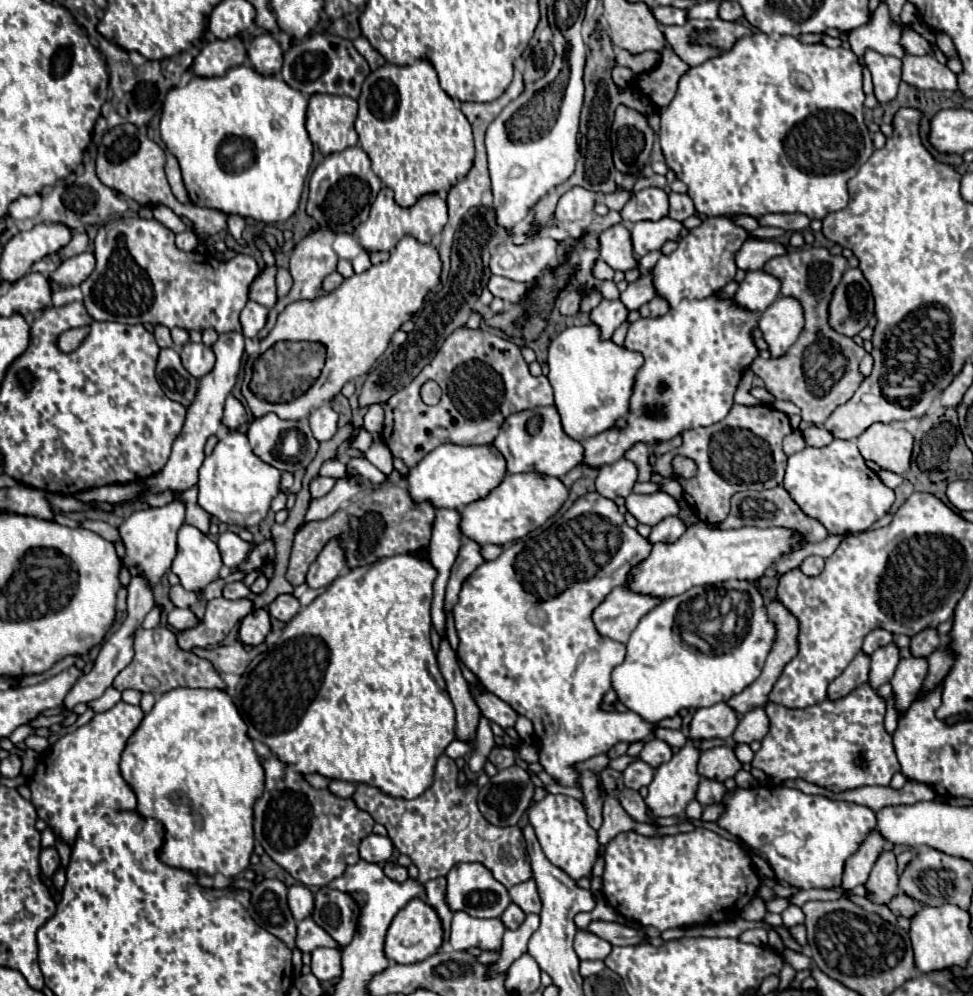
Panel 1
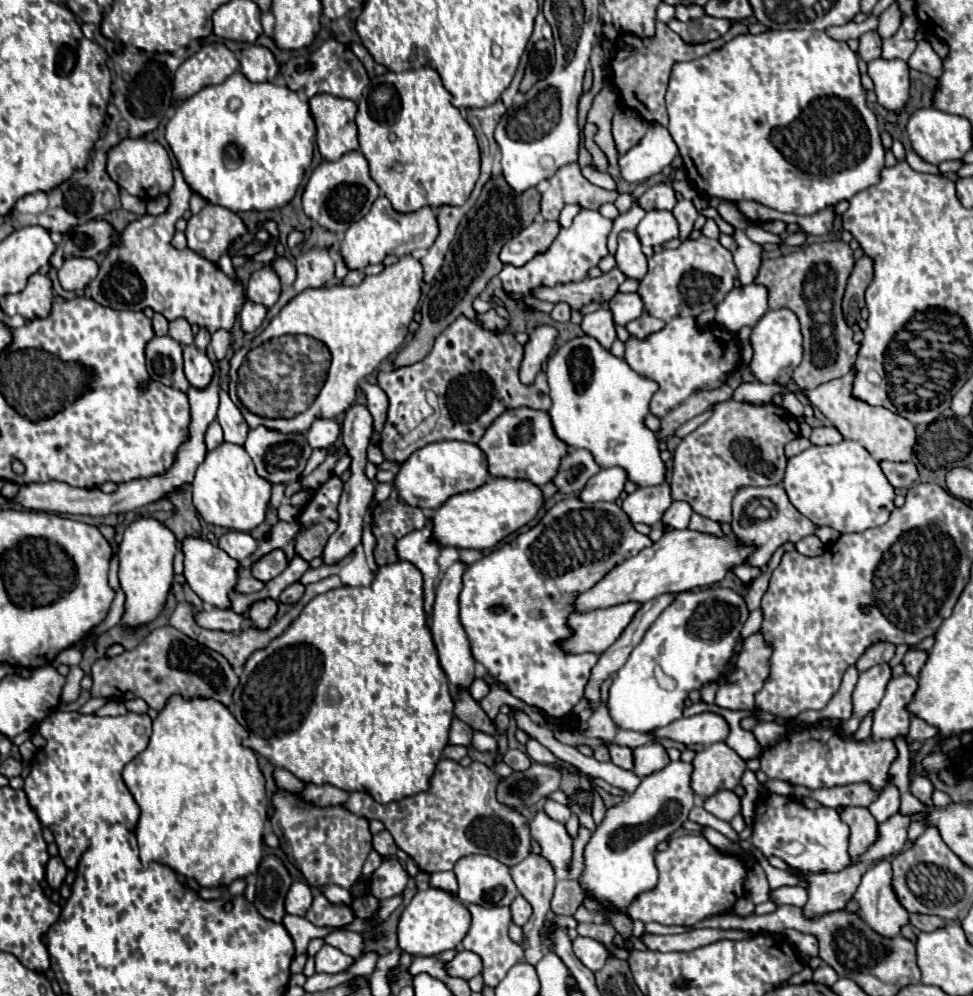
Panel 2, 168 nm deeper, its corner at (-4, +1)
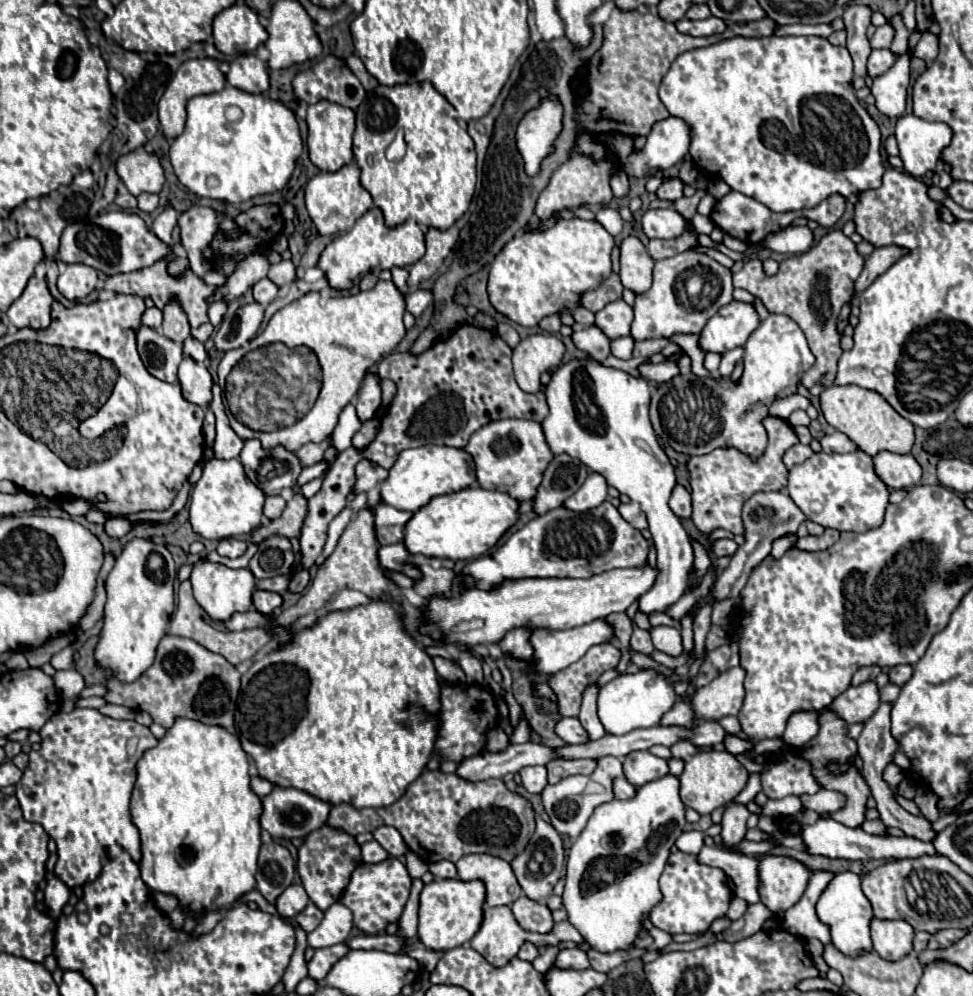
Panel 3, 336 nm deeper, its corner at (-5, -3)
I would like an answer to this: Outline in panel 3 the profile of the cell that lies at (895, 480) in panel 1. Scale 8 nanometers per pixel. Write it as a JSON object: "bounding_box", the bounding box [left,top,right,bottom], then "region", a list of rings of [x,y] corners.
{"bounding_box":[873,452,921,490],"region":[[[879,452],[879,456],[873,458],[877,476],[895,490],[909,490],[921,480],[921,466],[917,460],[907,456],[895,456],[893,452]]]}

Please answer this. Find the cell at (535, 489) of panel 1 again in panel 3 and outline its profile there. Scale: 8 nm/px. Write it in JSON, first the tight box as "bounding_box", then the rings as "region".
{"bounding_box":[405,488,519,560],"region":[[[465,488],[463,492],[453,492],[447,496],[437,496],[427,504],[427,508],[421,508],[413,514],[413,518],[407,522],[405,528],[405,546],[411,554],[425,554],[425,556],[437,556],[437,558],[451,558],[451,560],[473,560],[489,552],[499,538],[519,520],[519,500],[509,496],[507,492],[499,490],[485,490],[485,488]]]}

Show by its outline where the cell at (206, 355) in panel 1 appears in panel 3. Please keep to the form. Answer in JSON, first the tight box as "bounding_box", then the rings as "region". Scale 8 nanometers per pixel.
{"bounding_box":[179,356,213,406],"region":[[[183,356],[183,362],[179,364],[179,384],[183,390],[183,396],[199,406],[205,406],[211,402],[211,386],[213,378],[207,370],[207,366],[195,362],[191,356]]]}

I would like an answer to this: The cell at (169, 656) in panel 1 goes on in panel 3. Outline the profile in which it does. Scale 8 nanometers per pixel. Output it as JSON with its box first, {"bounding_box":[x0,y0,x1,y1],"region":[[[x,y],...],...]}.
{"bounding_box":[105,634,241,730],"region":[[[167,634],[157,646],[155,662],[135,682],[125,684],[117,680],[117,676],[107,676],[105,700],[111,704],[127,706],[131,710],[145,710],[151,714],[153,722],[165,728],[171,728],[173,720],[183,716],[233,730],[239,678],[241,674],[223,656],[203,648],[195,640]]]}

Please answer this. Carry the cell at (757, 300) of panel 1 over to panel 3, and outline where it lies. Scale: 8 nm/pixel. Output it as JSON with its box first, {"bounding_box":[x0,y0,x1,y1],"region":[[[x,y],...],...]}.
{"bounding_box":[701,302,759,354],"region":[[[729,302],[719,308],[719,312],[705,324],[701,332],[701,348],[705,352],[723,354],[731,348],[745,346],[751,332],[759,326],[759,316],[753,304],[747,302]]]}

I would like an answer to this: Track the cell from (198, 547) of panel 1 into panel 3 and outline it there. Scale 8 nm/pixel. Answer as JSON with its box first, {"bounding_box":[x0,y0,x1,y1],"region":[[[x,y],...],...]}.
{"bounding_box":[191,558,255,620],"region":[[[199,558],[193,564],[191,584],[193,584],[195,600],[213,620],[225,620],[235,612],[247,612],[251,608],[251,594],[255,590],[255,578],[251,576],[251,570],[247,570],[247,568],[231,570],[225,564],[211,562],[207,558]]]}

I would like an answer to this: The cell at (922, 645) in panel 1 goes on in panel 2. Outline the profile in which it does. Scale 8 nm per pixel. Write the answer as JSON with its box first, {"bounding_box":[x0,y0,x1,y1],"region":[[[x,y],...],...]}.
{"bounding_box":[902,650,926,678],"region":[[[910,650],[910,652],[906,652],[904,658],[902,658],[904,672],[906,672],[908,676],[914,676],[914,678],[920,674],[924,662],[926,662],[926,652],[920,652],[920,650]]]}

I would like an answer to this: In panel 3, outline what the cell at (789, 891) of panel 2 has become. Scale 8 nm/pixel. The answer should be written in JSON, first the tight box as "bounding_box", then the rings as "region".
{"bounding_box":[759,858,811,914],"region":[[[759,858],[761,902],[773,914],[783,914],[801,900],[809,874],[811,872],[805,866],[791,858]]]}

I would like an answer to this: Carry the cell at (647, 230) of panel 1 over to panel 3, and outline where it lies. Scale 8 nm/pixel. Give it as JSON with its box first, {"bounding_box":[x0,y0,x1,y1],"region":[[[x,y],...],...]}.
{"bounding_box":[641,208,685,240],"region":[[[673,208],[647,210],[643,214],[641,224],[643,224],[643,232],[649,240],[653,240],[653,238],[659,238],[659,240],[675,238],[675,236],[681,236],[681,232],[685,228],[685,220]]]}

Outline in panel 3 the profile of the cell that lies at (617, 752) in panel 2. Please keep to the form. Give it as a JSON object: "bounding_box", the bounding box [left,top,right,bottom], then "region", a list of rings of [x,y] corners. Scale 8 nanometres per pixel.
{"bounding_box":[555,718,591,744],"region":[[[563,718],[557,722],[555,732],[569,744],[587,744],[591,742],[591,738],[587,736],[585,728],[581,726],[579,718]]]}

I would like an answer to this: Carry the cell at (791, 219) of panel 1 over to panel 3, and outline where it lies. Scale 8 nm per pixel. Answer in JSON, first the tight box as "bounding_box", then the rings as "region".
{"bounding_box":[711,192,845,244],"region":[[[729,192],[723,200],[719,200],[713,208],[713,214],[711,214],[711,220],[721,228],[725,230],[727,234],[731,234],[733,238],[739,238],[747,244],[759,244],[767,234],[771,232],[779,232],[783,230],[785,226],[789,226],[797,216],[807,216],[809,220],[815,220],[819,224],[825,224],[827,218],[829,218],[829,208],[831,206],[831,228],[835,226],[835,222],[843,216],[843,210],[845,210],[845,198],[843,196],[837,196],[837,202],[831,202],[831,200],[825,200],[819,208],[813,208],[813,210],[797,210],[797,212],[785,212],[785,214],[773,214],[767,206],[759,204],[757,200],[751,200],[749,196],[743,196],[741,192]]]}

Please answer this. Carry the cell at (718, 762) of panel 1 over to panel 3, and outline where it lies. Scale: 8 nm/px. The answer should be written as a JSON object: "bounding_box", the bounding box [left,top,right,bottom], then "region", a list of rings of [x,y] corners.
{"bounding_box":[679,750,749,814],"region":[[[717,750],[699,752],[685,762],[685,770],[679,776],[681,800],[685,802],[685,806],[695,808],[699,814],[711,814],[715,808],[733,800],[745,788],[747,778],[749,778],[749,772],[737,760],[737,756],[729,752],[717,752]]]}

